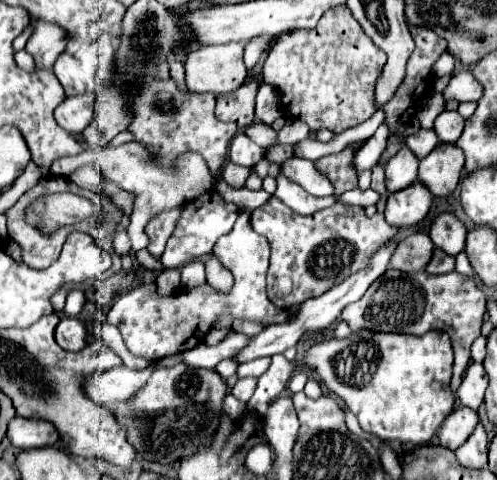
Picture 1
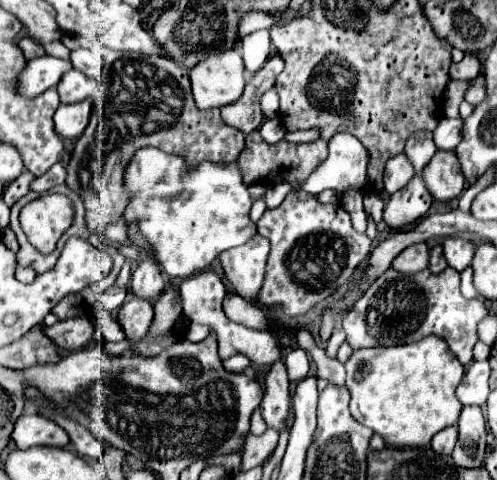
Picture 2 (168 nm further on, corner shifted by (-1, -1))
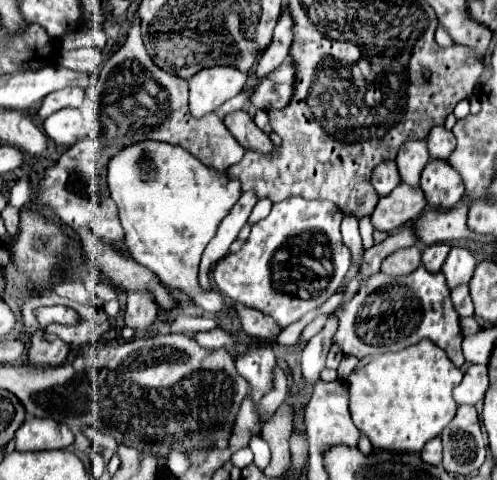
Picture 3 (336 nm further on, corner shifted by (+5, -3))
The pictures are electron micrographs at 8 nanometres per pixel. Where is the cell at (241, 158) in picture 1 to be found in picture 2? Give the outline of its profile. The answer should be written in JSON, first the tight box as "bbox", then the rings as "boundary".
{"bbox":[258,118,284,144],"boundary":[[[270,118],[270,120],[266,120],[262,126],[260,126],[260,130],[258,130],[260,134],[262,134],[262,138],[268,142],[268,144],[276,144],[276,142],[280,142],[282,138],[284,138],[284,126],[280,124],[280,120],[278,118]]]}

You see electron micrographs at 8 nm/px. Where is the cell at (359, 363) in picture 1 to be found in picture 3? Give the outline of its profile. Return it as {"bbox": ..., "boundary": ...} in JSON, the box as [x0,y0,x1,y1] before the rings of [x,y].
{"bbox":[346,340,464,452],"boundary":[[[420,340],[416,346],[408,346],[400,352],[366,356],[359,360],[357,367],[346,380],[350,392],[350,416],[356,428],[370,438],[372,446],[384,450],[420,452],[424,444],[438,436],[456,414],[452,390],[460,384],[462,376],[464,374],[448,360],[446,352],[442,352],[430,340]]]}

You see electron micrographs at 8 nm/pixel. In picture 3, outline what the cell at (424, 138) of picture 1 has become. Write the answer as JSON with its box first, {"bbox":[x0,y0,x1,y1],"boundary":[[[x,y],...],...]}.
{"bbox":[396,140,430,186],"boundary":[[[408,140],[408,144],[402,144],[396,156],[402,182],[416,186],[420,180],[420,172],[428,160],[430,160],[430,154],[424,140]]]}

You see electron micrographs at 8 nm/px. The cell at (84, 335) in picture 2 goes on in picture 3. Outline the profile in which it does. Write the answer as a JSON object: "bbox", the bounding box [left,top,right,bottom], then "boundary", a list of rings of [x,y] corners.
{"bbox":[30,326,70,366],"boundary":[[[40,326],[40,330],[32,336],[30,342],[30,364],[40,364],[40,366],[60,366],[68,360],[70,356],[70,346],[64,344],[64,340],[60,340],[54,334],[48,334],[44,330],[44,326]]]}

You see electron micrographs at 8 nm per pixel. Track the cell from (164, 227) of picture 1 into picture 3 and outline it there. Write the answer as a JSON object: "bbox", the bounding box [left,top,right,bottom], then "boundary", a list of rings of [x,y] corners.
{"bbox":[124,290,158,330],"boundary":[[[132,290],[127,293],[124,322],[136,330],[148,330],[158,314],[158,304],[148,290]]]}

